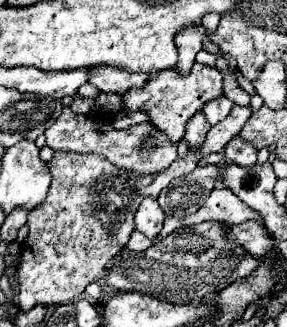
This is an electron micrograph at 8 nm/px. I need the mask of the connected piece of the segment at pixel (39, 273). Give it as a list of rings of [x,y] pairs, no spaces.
[[[235,106],[229,116],[215,124],[205,142],[197,150],[189,150],[183,158],[177,158],[167,170],[157,174],[135,174],[115,168],[99,154],[55,152],[47,162],[53,176],[49,194],[41,208],[33,210],[27,218],[29,236],[23,242],[17,264],[19,280],[19,304],[21,310],[29,310],[37,304],[59,306],[81,298],[91,282],[101,282],[107,270],[113,266],[113,258],[123,252],[135,230],[133,216],[143,198],[159,198],[161,190],[171,184],[173,178],[185,176],[197,168],[201,158],[221,152],[225,144],[237,136],[249,120],[251,108]]]

